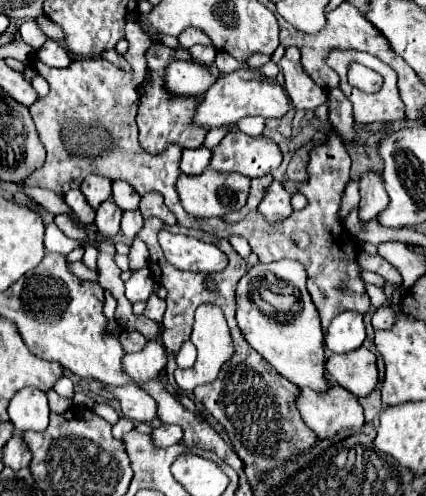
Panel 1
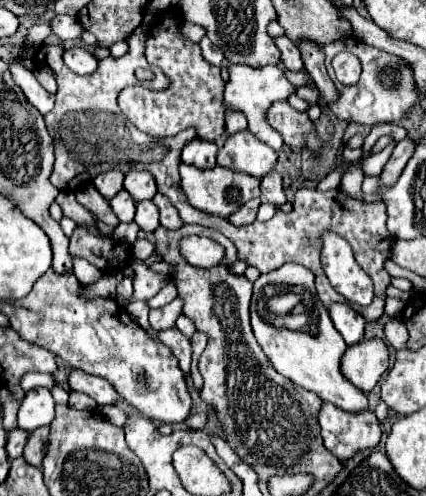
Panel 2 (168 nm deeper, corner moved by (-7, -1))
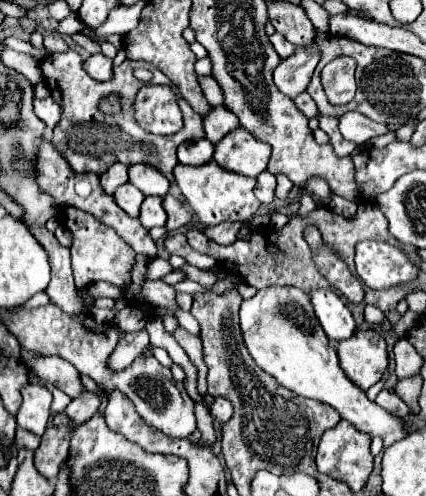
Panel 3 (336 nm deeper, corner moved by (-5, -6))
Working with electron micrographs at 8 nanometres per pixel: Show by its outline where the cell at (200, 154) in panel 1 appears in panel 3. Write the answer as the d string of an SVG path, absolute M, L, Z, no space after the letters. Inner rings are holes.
M207 138L185 142L181 144L181 148L177 148L179 162L189 166L203 166L205 162L211 160L211 156L213 156L213 144Z

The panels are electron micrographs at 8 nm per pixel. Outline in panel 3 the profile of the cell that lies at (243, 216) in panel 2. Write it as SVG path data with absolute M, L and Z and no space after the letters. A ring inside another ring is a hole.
M221 222L217 226L205 228L205 234L219 244L233 244L237 240L241 228L245 228L245 226L249 226L249 224L245 224L245 222Z

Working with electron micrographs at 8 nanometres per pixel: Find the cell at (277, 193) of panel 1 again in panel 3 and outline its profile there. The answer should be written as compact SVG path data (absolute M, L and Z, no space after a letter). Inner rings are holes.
M261 172L257 176L257 186L255 186L255 196L261 204L271 204L275 198L275 176L271 172Z

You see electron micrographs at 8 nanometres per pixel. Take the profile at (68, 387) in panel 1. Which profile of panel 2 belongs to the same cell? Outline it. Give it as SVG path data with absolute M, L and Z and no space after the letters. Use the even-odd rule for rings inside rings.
M27 373L27 375L23 375L23 379L19 379L21 381L21 389L27 393L29 389L33 389L33 387L51 387L53 389L53 377L49 375L49 373Z

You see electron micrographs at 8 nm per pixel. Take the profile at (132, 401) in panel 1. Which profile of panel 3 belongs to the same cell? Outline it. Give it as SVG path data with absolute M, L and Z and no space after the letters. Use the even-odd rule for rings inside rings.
M41 356L31 362L33 372L47 382L47 386L61 388L69 398L77 398L85 392L81 376L73 364L55 356Z

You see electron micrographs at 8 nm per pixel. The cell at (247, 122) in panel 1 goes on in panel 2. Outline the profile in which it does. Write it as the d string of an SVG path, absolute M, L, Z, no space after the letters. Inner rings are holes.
M227 111L225 131L231 135L231 133L243 131L243 129L247 129L247 117L245 115L239 115L239 111Z

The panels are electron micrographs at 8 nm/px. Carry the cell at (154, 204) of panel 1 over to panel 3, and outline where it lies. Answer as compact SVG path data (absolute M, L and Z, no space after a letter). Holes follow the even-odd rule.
M171 192L163 196L163 208L165 208L165 212L167 212L167 224L165 224L165 228L167 228L169 232L179 230L179 228L183 228L185 224L189 224L189 220L193 220L191 210L189 210L187 206L183 206Z

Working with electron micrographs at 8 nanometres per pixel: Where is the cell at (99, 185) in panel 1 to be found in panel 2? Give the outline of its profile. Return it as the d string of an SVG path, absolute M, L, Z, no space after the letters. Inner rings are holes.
M107 171L107 173L97 175L93 179L93 185L109 201L123 189L123 179L125 179L125 175L121 171Z

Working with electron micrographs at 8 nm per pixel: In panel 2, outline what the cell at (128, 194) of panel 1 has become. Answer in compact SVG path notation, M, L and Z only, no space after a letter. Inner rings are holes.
M129 171L125 177L125 189L133 195L135 201L153 199L153 195L157 193L155 179L151 179L149 171Z

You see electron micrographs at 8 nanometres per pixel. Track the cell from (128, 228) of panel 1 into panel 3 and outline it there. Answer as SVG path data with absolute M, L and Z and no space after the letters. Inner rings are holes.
M145 198L143 204L141 204L141 212L139 212L139 222L149 230L149 228L155 228L155 226L163 226L167 220L165 216L165 210L161 206L161 198Z

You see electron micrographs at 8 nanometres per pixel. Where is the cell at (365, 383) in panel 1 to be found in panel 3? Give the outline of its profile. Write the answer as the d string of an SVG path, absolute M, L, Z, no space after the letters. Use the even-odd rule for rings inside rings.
M371 328L359 330L349 340L339 342L337 356L347 378L361 390L369 390L377 384L389 364L385 340Z

